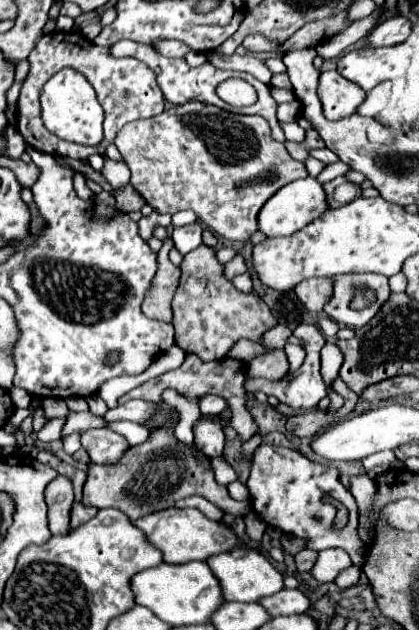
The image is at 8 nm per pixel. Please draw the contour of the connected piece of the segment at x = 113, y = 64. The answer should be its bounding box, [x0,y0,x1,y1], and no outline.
[17,31,163,161]

